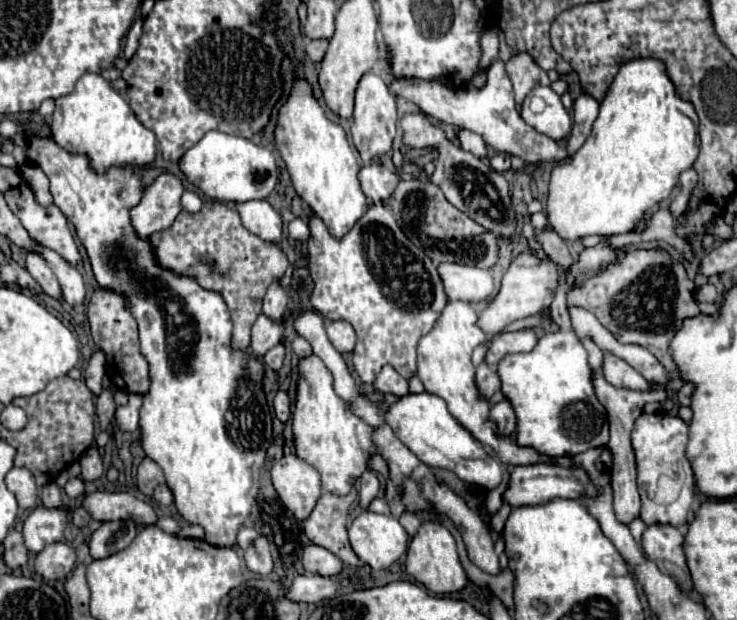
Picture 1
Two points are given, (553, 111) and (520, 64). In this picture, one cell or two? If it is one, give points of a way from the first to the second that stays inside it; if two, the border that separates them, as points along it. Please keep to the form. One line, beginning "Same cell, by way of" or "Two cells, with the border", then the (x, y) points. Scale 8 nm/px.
Two cells, with the border (519, 108), (521, 107), (522, 102), (526, 99), (526, 96), (534, 88), (537, 88), (539, 85), (546, 83)

